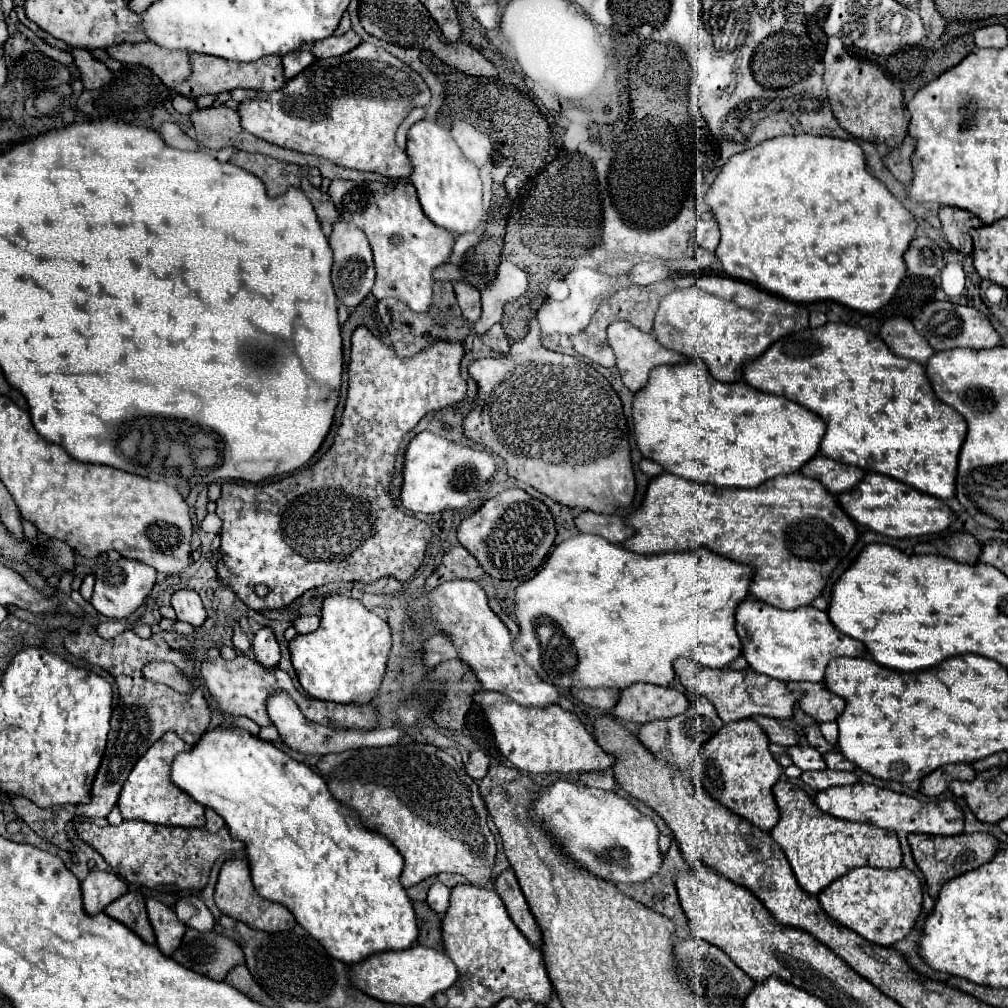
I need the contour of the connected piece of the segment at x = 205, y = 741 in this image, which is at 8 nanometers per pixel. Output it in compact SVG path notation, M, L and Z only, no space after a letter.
M216 726L210 728L202 734L202 738L192 746L192 750L188 752L180 752L170 768L170 780L174 786L178 786L182 792L186 792L188 796L192 796L196 802L200 802L206 808L212 808L214 812L218 812L226 826L230 828L232 838L238 838L246 844L246 854L248 854L248 864L250 864L250 876L252 882L258 890L258 894L270 902L278 902L282 906L286 906L296 922L308 930L310 936L314 936L314 940L318 940L326 952L330 952L330 956L338 958L344 964L354 964L360 962L364 958L368 958L370 954L376 952L384 952L384 950L404 950L410 948L412 944L416 944L418 938L418 926L416 926L416 916L414 916L414 908L410 898L406 896L406 890L400 884L400 872L404 866L404 858L400 856L400 852L396 850L396 846L382 834L366 830L366 826L362 826L358 812L350 810L348 806L340 804L338 800L332 798L332 794L328 792L326 782L322 780L322 776L318 776L316 772L312 772L306 764L296 762L294 758L290 758L286 752L282 752L280 748L276 748L274 744L260 740L256 736L252 736L248 730L238 728L238 726Z

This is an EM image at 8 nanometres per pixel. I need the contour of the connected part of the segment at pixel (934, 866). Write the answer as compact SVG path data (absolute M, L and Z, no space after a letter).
M908 834L908 842L912 848L912 856L916 866L926 878L928 884L928 894L930 898L938 898L938 890L952 878L970 872L984 862L988 862L996 850L998 850L998 840L990 834L956 834L956 836L924 836L924 834Z

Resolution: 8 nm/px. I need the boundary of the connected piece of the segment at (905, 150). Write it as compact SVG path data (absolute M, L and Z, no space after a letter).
M906 138L904 144L896 146L896 148L890 148L886 156L882 156L882 162L884 166L890 170L890 174L900 180L902 184L910 182L912 180L912 166L910 166L910 156L912 156L912 150L914 150L914 138Z

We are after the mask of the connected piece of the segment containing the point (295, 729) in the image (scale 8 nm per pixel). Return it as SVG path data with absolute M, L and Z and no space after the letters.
M274 692L268 698L268 714L270 714L270 720L274 722L274 726L278 728L282 742L288 748L292 748L296 752L302 752L302 754L320 754L320 756L324 756L324 754L330 754L330 752L342 752L342 750L360 748L360 746L392 746L392 744L398 744L404 738L404 732L400 728L396 728L396 726L380 728L380 730L362 734L362 732L356 732L356 730L354 732L346 732L346 730L338 732L334 728L314 724L300 712L296 702L284 692Z

